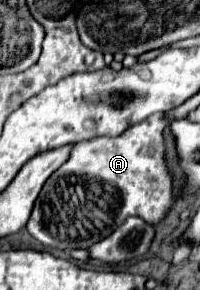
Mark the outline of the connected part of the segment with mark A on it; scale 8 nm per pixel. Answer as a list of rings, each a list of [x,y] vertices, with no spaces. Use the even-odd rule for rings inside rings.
[[[159,113],[127,127],[119,137],[95,137],[73,145],[67,165],[43,185],[27,223],[27,231],[45,247],[63,251],[89,249],[111,235],[127,217],[141,217],[147,225],[163,223],[175,205],[173,175],[165,163],[163,129],[169,119]]]

